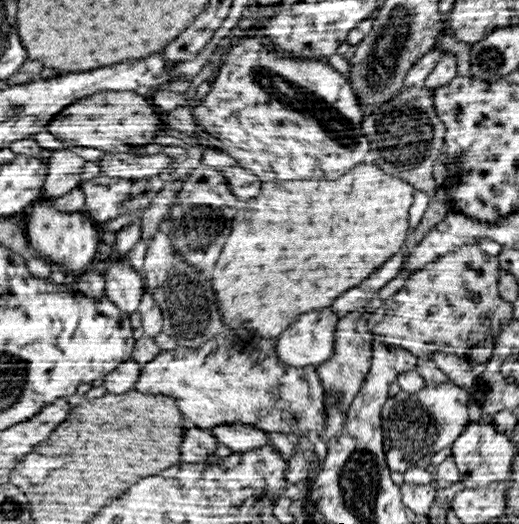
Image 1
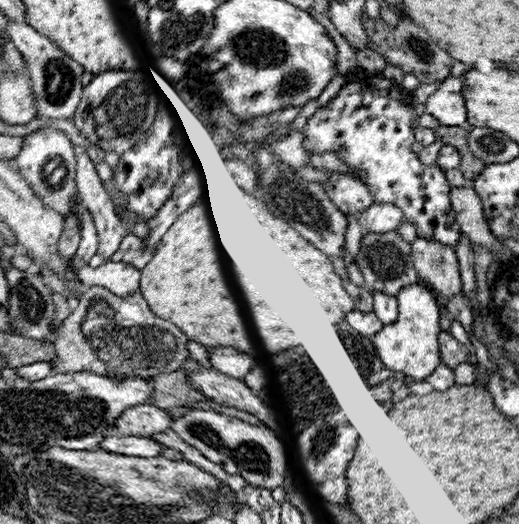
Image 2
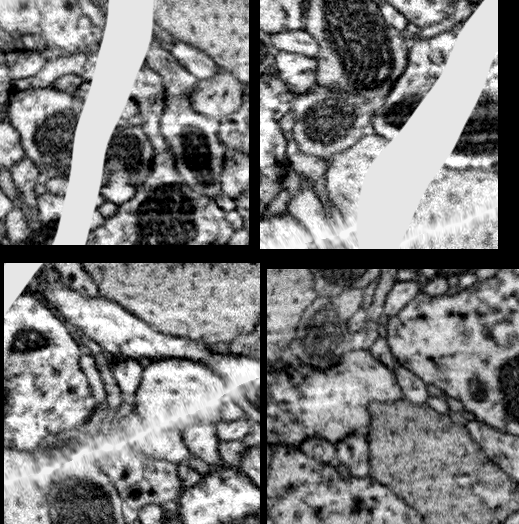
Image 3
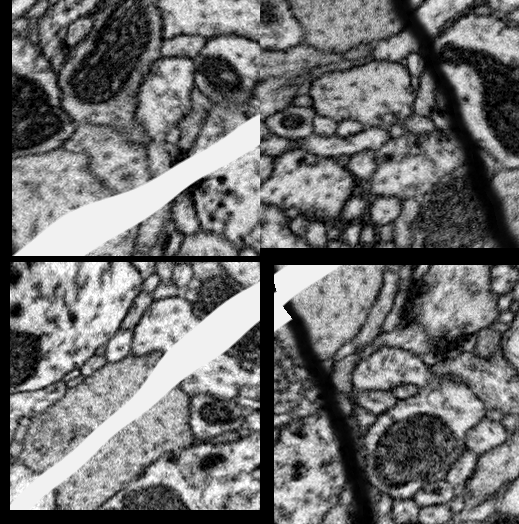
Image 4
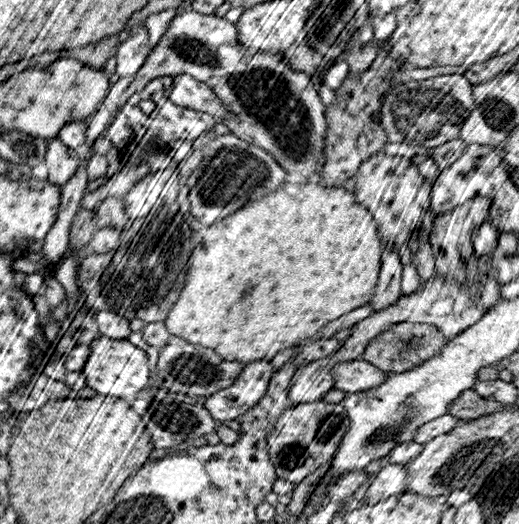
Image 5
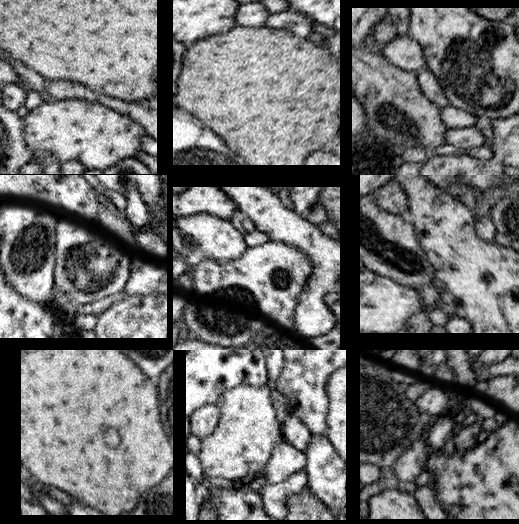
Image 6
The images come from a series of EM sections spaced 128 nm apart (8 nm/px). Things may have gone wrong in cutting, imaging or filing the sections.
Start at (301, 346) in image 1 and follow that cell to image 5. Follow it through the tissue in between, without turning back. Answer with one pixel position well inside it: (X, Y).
(356, 377)

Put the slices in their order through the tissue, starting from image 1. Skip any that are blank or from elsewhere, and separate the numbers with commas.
1, 3, 4, 6, 5, 2

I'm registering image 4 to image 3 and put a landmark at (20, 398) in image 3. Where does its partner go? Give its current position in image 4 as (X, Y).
(496, 114)

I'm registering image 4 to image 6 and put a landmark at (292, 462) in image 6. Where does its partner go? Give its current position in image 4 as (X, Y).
(407, 326)

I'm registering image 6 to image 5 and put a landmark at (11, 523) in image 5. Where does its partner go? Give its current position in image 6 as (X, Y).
(325, 159)

